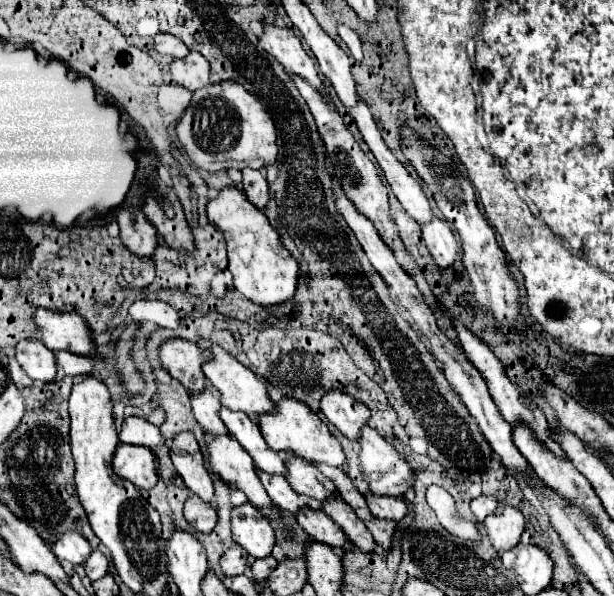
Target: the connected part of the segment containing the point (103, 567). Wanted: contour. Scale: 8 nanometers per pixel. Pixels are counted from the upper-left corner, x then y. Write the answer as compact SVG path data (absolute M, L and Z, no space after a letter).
M95 550L95 552L89 556L89 560L85 562L85 574L87 574L91 580L103 578L103 576L107 574L107 570L109 570L107 558L105 558L101 552L97 552L97 550Z

